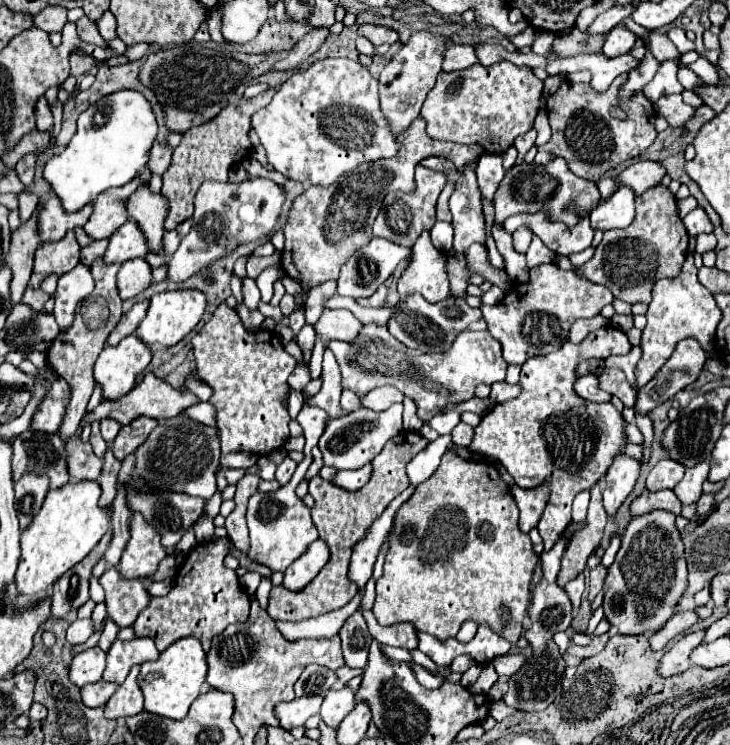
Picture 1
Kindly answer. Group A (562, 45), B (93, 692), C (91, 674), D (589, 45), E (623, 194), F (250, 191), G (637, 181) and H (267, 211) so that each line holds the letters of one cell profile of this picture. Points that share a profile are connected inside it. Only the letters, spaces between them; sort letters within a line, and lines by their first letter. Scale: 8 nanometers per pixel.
A D
B
C
E
F H
G

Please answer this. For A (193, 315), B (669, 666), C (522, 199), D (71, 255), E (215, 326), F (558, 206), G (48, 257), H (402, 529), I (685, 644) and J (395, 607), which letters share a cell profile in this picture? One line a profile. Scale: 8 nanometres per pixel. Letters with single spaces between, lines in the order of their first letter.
A
B I
C F
D G
E
H J

